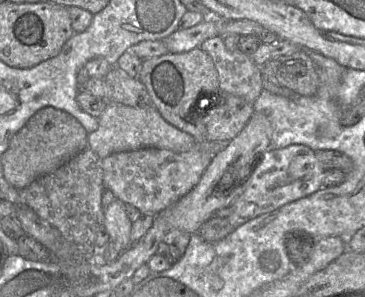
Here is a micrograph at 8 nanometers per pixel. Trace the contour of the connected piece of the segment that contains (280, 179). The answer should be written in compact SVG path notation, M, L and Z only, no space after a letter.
M292 144L279 149L269 148L257 159L242 193L229 208L229 222L238 227L259 215L272 212L318 191L323 187L325 170L315 151L306 145Z

